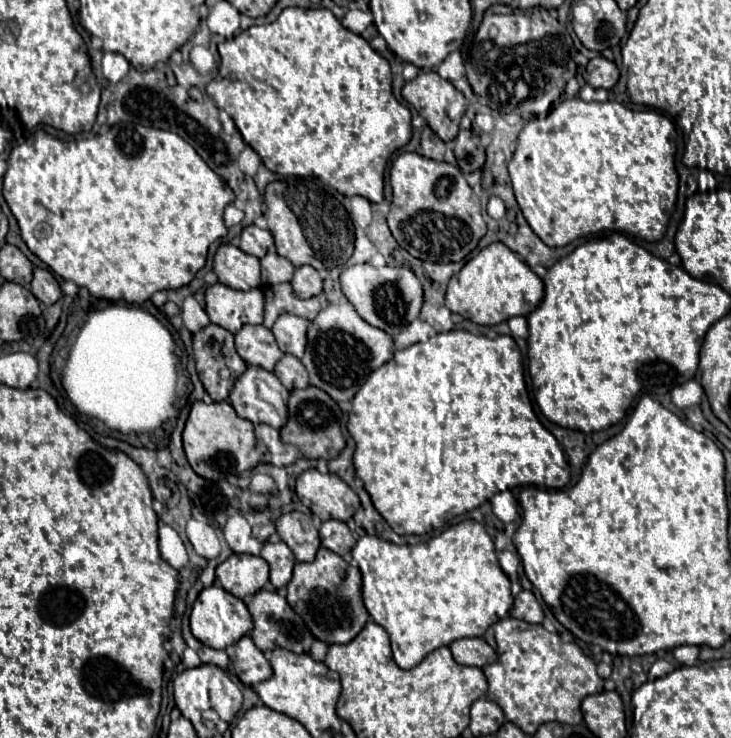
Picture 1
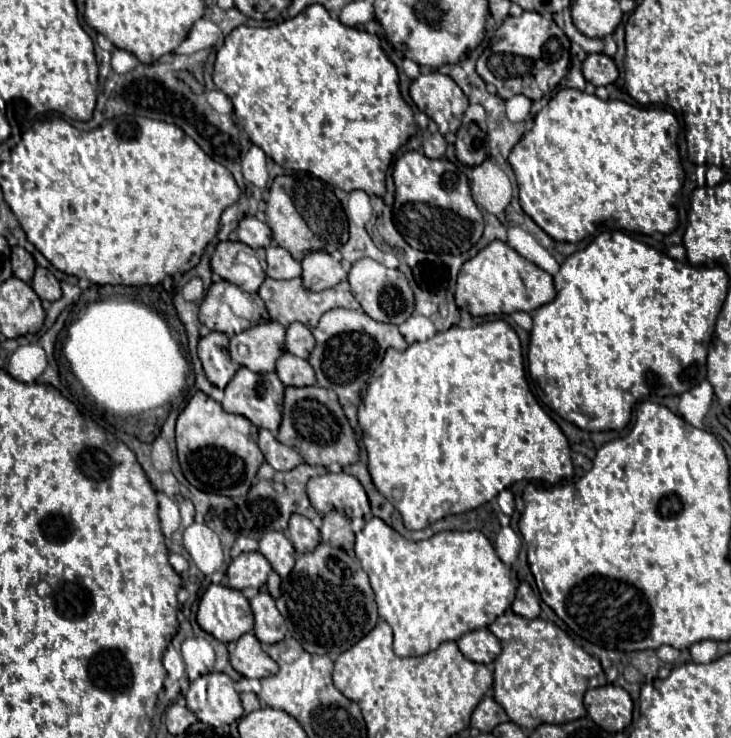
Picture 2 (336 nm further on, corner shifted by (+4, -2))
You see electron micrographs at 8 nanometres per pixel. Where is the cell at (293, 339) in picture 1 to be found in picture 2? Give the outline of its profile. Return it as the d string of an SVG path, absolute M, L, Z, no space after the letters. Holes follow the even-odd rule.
M293 323L287 327L285 345L289 353L307 359L315 347L315 339L313 339L313 333L303 323Z

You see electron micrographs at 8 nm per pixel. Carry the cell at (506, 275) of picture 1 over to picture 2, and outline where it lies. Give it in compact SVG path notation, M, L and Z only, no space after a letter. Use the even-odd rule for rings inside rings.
M491 241L473 259L465 261L455 291L455 303L467 309L473 317L477 315L501 315L515 311L533 311L555 299L553 277L539 269L535 263L521 257L503 241Z

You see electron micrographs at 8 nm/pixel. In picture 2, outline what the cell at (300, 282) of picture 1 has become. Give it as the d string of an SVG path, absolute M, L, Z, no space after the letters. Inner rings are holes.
M313 251L305 255L301 261L303 265L303 283L311 291L323 291L335 287L347 277L347 271L341 261L335 261L327 251Z

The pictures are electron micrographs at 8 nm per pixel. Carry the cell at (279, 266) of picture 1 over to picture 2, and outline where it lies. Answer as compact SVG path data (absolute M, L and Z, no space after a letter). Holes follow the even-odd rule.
M271 245L267 247L267 275L273 279L301 277L301 263L295 261L287 249Z

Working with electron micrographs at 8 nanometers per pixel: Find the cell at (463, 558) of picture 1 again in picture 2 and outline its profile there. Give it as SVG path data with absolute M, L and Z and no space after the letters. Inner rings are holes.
M373 517L365 523L363 531L357 533L355 555L371 579L379 617L383 617L395 633L393 651L399 657L425 655L445 641L455 641L469 631L489 627L515 599L516 588L511 571L503 565L481 531L441 531L425 541L409 541L383 519Z

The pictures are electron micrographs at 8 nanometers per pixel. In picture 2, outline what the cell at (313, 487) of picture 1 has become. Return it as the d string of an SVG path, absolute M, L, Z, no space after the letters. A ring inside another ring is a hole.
M325 473L321 477L313 477L307 483L307 493L311 499L311 505L319 513L329 511L341 511L347 515L368 515L365 513L367 495L359 479L347 473Z

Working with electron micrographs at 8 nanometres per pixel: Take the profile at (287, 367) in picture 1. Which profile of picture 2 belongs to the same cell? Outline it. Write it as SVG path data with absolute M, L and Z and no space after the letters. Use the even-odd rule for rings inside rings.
M283 353L277 359L277 375L285 385L293 385L293 387L315 385L315 371L309 365L309 361L295 357L291 353Z

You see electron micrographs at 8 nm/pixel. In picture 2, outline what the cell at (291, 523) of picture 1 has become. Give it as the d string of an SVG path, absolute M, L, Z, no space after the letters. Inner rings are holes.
M291 515L291 521L289 521L289 527L285 533L297 553L313 551L321 541L319 529L303 515Z

